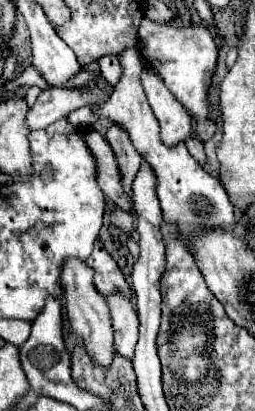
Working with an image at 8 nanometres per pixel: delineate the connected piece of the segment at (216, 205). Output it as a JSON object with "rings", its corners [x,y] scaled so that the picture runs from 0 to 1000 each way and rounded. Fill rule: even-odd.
{"rings":[[[494,119],[471,134],[471,158],[478,158],[478,192],[471,202],[439,217],[439,231],[408,255],[384,260],[376,280],[384,285],[424,285],[455,304],[486,304],[486,319],[502,333],[518,333],[525,363],[596,401],[596,416],[612,421],[620,455],[612,470],[627,479],[627,504],[643,518],[643,533],[667,543],[690,543],[706,572],[761,572],[784,557],[839,557],[839,552],[902,552],[918,543],[918,509],[910,494],[863,450],[863,440],[831,426],[816,426],[737,372],[729,353],[706,348],[690,358],[651,358],[627,343],[627,309],[620,294],[573,246],[557,202],[549,202],[549,178],[557,178],[557,139],[541,119]]]}

